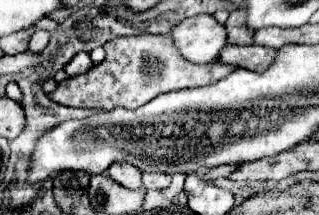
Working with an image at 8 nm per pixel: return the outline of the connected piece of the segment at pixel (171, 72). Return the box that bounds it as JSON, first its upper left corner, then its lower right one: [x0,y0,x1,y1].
[49,34,233,110]

